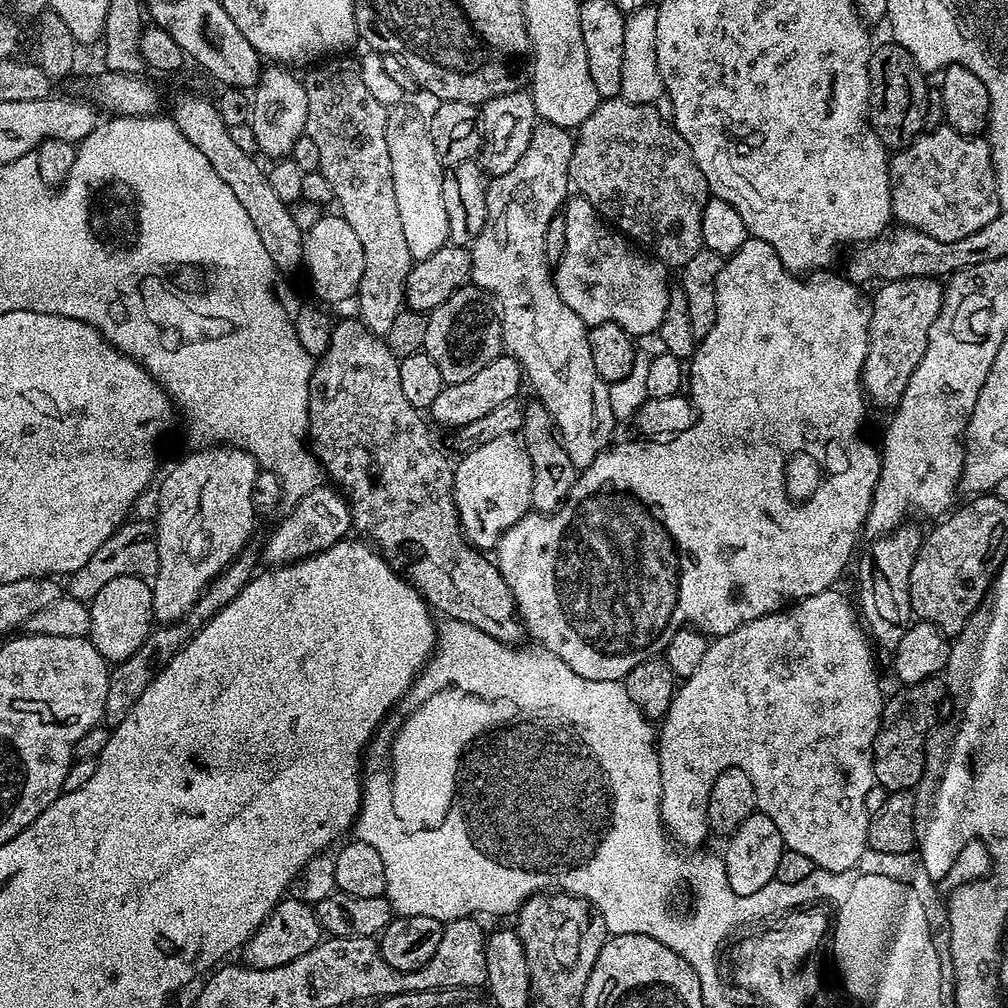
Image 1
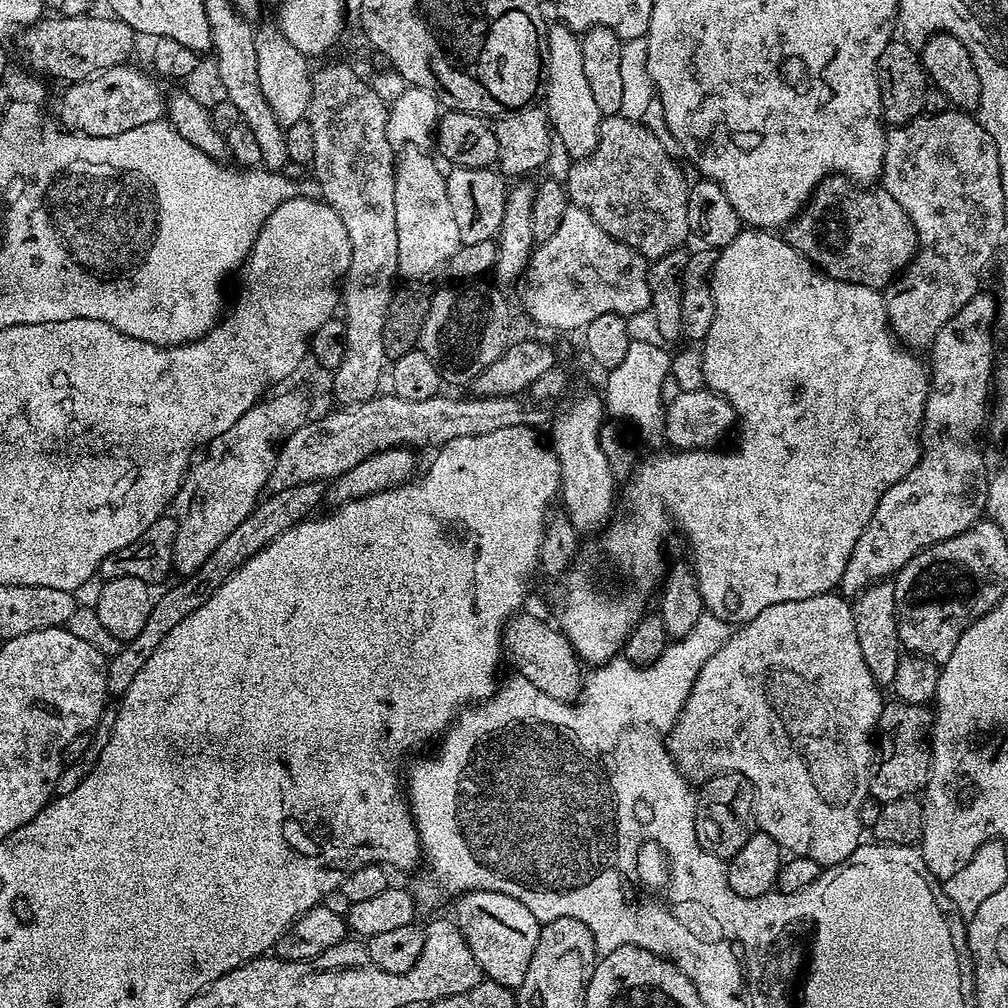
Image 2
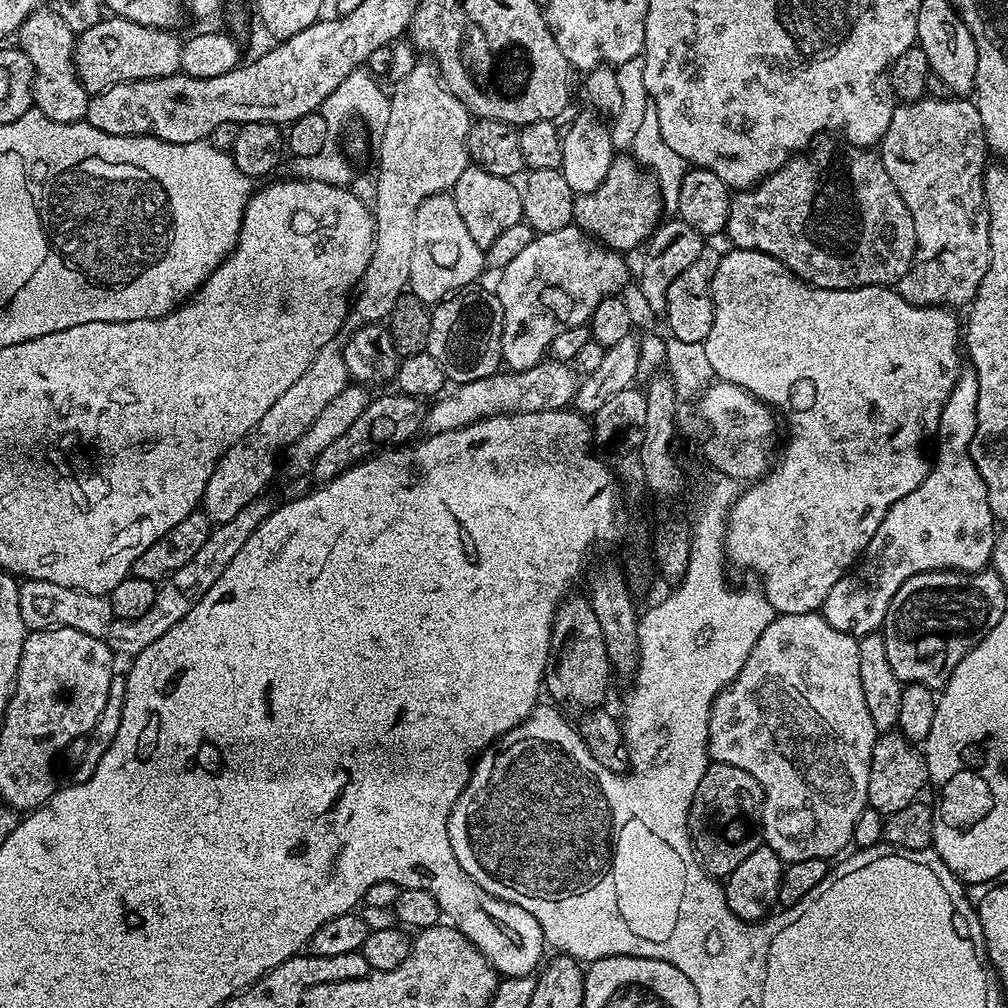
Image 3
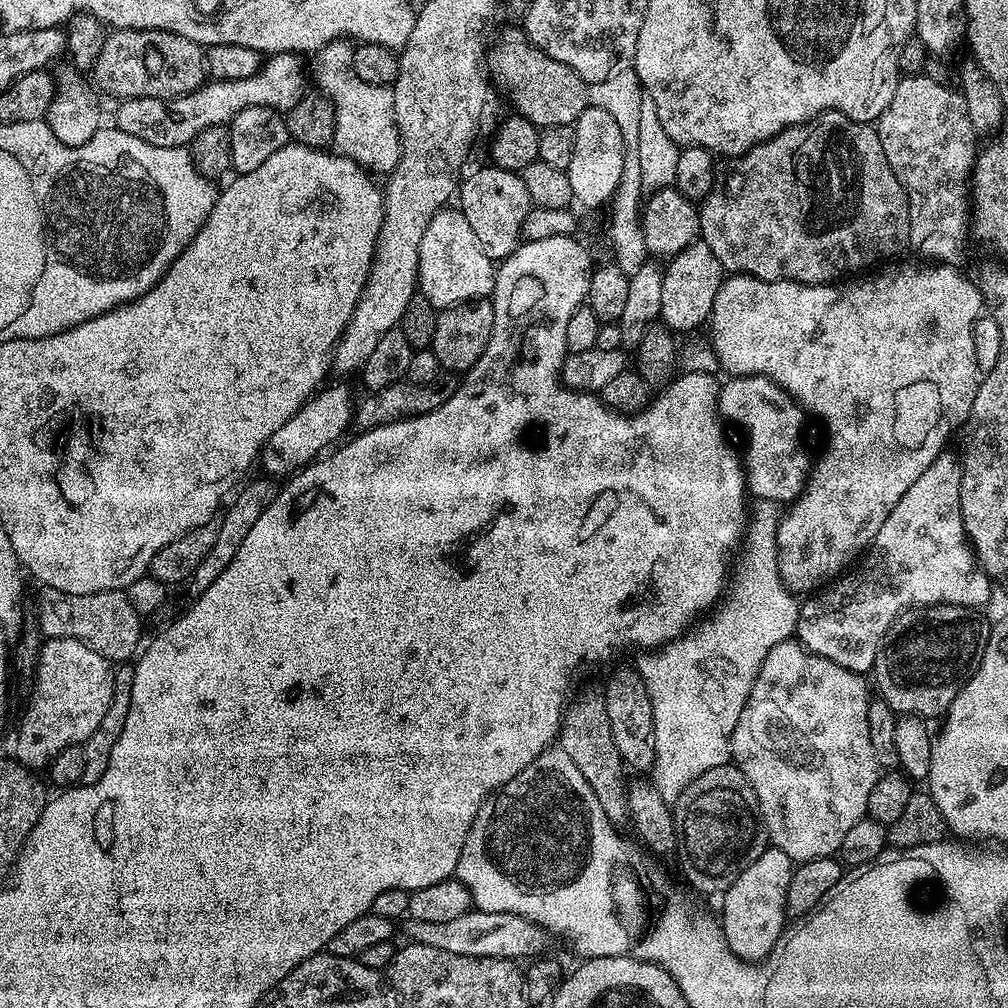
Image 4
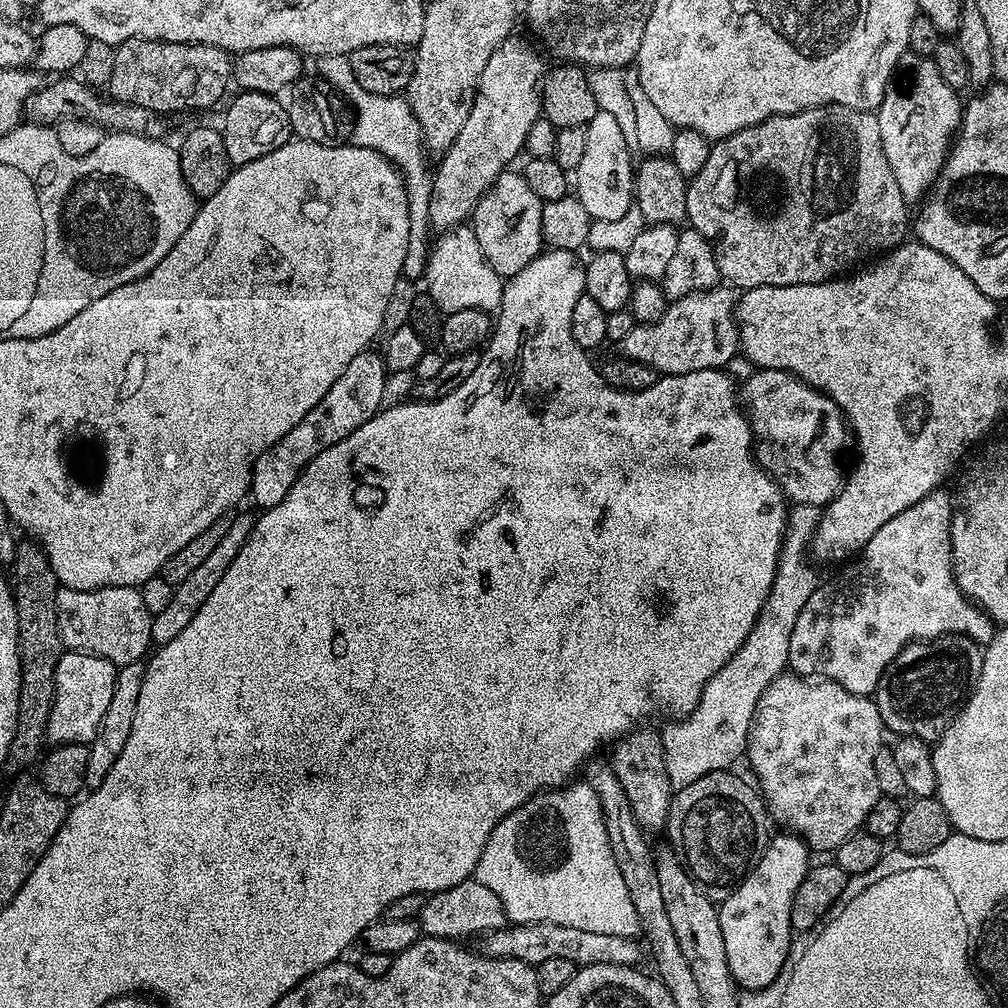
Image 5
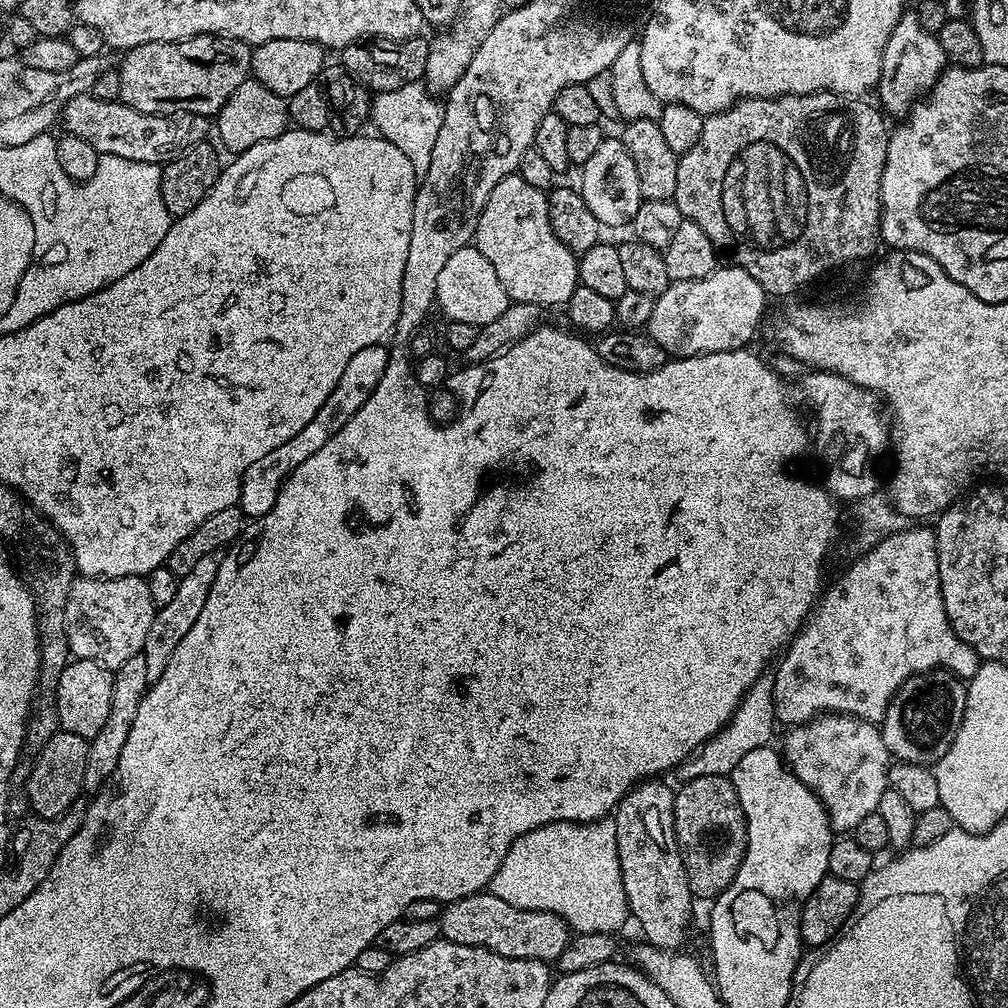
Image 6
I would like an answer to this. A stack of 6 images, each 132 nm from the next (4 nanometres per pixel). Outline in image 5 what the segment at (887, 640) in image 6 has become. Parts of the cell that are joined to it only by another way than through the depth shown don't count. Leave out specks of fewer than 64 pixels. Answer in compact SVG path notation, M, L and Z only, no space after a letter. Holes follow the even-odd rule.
M944 490L926 494L926 498L914 502L910 510L902 510L902 514L890 518L855 559L844 566L849 568L842 569L833 580L825 584L823 581L814 594L810 594L806 606L802 606L802 614L798 614L798 622L794 622L794 634L790 634L788 668L795 675L833 680L850 690L850 694L871 697L888 663L907 644L953 634L969 636L981 646L991 642L994 621L962 594L952 573L952 502L953 497L949 493L947 496Z

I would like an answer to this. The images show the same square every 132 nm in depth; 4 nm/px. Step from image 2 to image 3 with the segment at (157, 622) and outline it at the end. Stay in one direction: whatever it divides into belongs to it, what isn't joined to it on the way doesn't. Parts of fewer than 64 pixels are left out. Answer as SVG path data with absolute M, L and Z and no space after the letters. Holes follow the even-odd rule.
M395 395L380 396L377 400L376 397L369 399L366 410L362 410L357 421L342 433L342 438L330 442L330 446L326 446L322 454L318 454L316 464L310 473L311 479L316 479L316 482L332 480L338 474L342 474L353 462L365 459L373 451L372 444L400 446L408 442L416 431L419 433L423 429L424 419L428 413L425 401L414 396Z

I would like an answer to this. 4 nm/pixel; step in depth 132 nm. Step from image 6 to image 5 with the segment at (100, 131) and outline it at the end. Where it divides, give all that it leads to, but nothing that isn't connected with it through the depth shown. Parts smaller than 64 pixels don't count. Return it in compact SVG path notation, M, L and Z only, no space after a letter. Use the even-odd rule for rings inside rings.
M64 74L53 84L45 83L26 102L24 116L29 124L59 125L66 120L89 120L92 124L99 124L101 129L114 132L133 132L139 136L160 138L164 133L163 115L150 111L149 108L122 104L119 100L99 96L92 88L87 88L77 77L72 74Z

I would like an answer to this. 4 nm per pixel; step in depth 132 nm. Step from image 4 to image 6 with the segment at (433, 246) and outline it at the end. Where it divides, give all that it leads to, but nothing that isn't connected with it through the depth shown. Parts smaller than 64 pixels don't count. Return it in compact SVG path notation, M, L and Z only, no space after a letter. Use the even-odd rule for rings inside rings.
M474 246L455 250L439 271L435 307L441 308L451 322L470 322L477 326L494 322L494 318L502 318L509 303L494 266L490 266L490 261Z

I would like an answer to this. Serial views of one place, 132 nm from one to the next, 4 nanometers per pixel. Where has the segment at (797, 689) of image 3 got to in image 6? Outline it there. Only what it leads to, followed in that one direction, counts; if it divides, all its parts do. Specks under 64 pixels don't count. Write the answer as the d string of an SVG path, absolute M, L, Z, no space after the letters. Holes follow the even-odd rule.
M821 714L807 724L797 724L789 727L784 736L782 755L789 770L800 781L815 792L816 797L828 812L828 823L840 834L851 833L870 814L876 810L878 802L882 802L882 794L888 786L888 765L890 757L880 728L859 720L857 716L842 716L839 714Z

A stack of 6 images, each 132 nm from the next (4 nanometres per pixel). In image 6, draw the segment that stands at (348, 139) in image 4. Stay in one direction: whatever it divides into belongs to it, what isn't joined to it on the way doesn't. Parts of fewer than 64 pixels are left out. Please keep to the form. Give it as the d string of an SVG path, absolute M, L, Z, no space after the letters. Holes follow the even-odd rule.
M420 80L410 82L406 86L398 86L398 90L389 92L377 92L371 97L372 110L370 113L370 124L379 135L383 136L406 158L410 158L410 166L414 166L414 174L424 177L430 170L430 158L437 141L438 130L442 127L444 109L441 101L433 93L428 91L427 84Z

